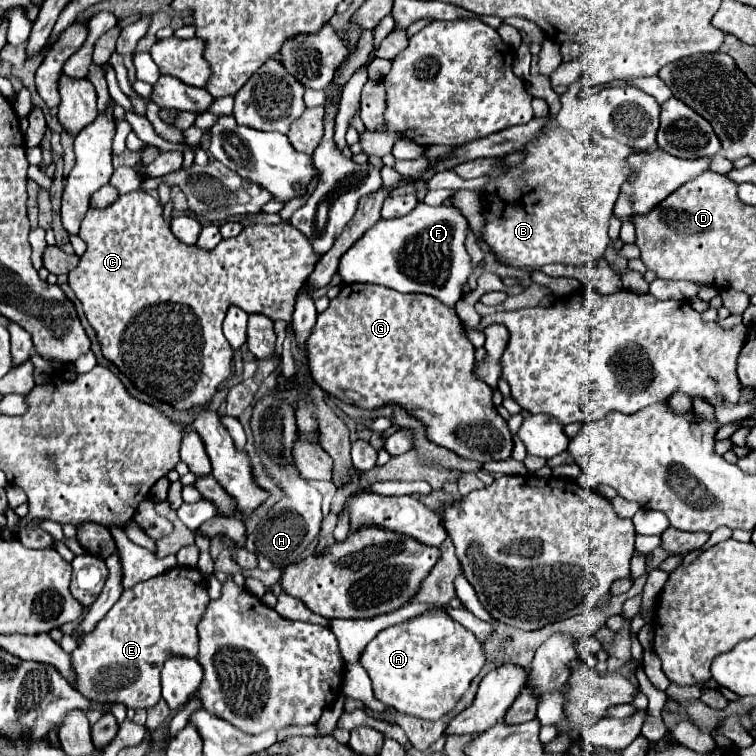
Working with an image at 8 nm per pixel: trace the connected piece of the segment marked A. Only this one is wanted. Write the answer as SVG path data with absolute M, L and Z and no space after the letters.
M429 611L383 629L359 657L373 681L375 697L399 713L419 719L439 719L449 713L485 661L483 643L445 611Z

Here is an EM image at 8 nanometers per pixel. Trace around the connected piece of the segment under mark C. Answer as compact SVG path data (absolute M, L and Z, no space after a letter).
M141 191L119 195L103 209L91 207L81 223L79 237L87 243L87 251L79 259L79 265L69 273L69 287L81 301L85 317L97 333L103 357L127 375L139 391L155 397L157 401L169 403L177 411L199 409L193 419L193 429L201 437L211 459L213 477L231 497L237 499L237 511L249 515L267 499L267 493L255 485L247 453L235 449L229 431L219 421L219 415L205 409L219 383L223 383L231 373L233 349L221 331L221 323L231 305L241 307L245 313L259 313L267 315L271 321L281 319L289 323L295 297L307 275L315 269L319 255L313 251L309 239L299 229L291 227L291 223L247 225L237 237L223 239L213 251L187 247L173 235L159 201Z

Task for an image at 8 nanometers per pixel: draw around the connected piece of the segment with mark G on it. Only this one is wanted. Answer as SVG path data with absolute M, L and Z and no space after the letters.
M343 285L341 293L331 299L329 309L317 315L315 331L307 340L307 352L311 377L321 391L361 409L399 405L425 425L431 443L459 457L487 463L511 455L513 439L505 419L493 405L493 389L475 375L475 347L467 339L455 309L439 303L439 299L419 293L403 295L379 285Z

